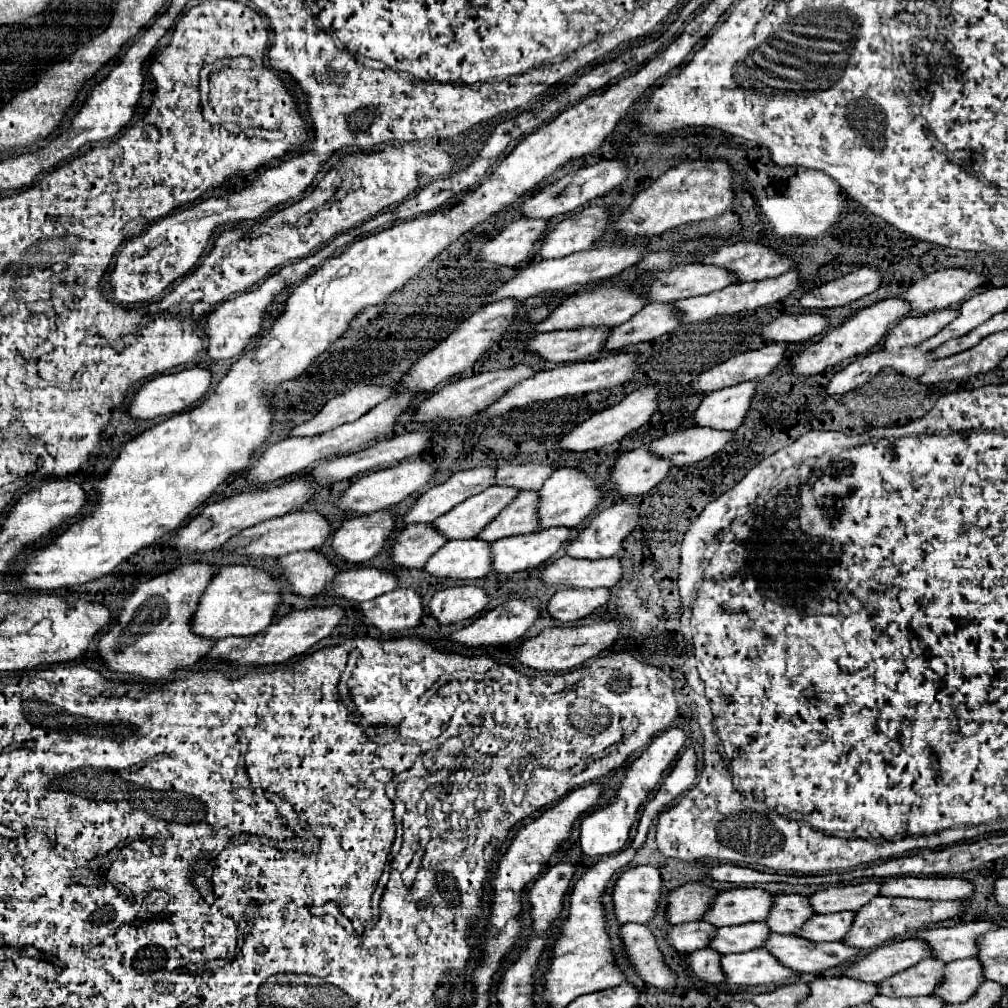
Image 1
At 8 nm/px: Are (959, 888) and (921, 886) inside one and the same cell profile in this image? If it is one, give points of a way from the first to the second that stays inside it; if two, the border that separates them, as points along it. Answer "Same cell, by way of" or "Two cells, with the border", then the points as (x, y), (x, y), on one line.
Same cell, by way of (940, 888)

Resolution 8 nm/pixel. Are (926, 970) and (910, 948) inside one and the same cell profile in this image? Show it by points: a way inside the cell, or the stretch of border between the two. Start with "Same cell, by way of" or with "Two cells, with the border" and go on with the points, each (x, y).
Two cells, with the border (878, 984), (897, 973), (906, 971), (909, 967), (917, 965), (917, 963), (924, 961), (926, 958), (933, 957)

